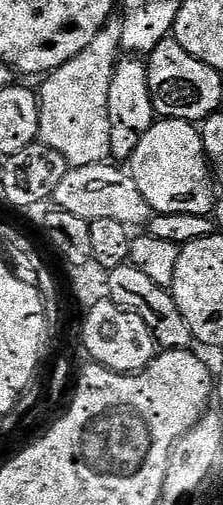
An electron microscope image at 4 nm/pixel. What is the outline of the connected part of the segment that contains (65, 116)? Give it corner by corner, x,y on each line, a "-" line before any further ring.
112,16
100,30
95,33
93,40
73,60
61,64
42,79
43,87
38,87
39,100
39,137
49,148
54,148
65,156
68,167
98,166
111,158
109,148
109,84
113,82
115,63
121,57
121,21

